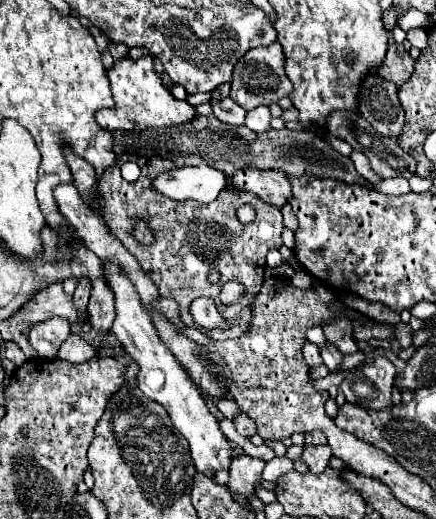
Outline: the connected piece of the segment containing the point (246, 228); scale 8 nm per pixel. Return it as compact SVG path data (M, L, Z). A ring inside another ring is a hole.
M127 155L129 161L135 161L141 167L141 177L135 183L127 183L121 177L119 165L105 171L103 179L99 181L99 191L101 191L101 203L103 203L103 219L107 227L117 233L117 239L137 257L145 273L155 281L163 297L171 297L181 305L181 319L187 327L197 329L195 319L191 317L191 301L197 297L211 297L215 305L219 305L219 313L223 317L241 317L239 325L233 327L231 331L217 331L217 339L229 339L245 333L251 325L251 309L253 309L253 299L261 289L263 275L267 269L265 255L271 249L279 249L283 245L281 241L281 231L283 231L283 217L277 207L269 207L267 203L261 203L257 195L247 193L247 191L225 191L223 197L225 203L219 207L219 217L215 217L215 201L213 203L189 203L189 209L183 211L183 203L177 203L173 199L165 199L165 195L157 195L149 183L153 183L153 175L161 175L161 171L169 171L169 167L175 167L171 159L153 155L153 157L139 157L139 155ZM251 203L257 211L257 217L253 223L239 223L235 217L235 211L239 205ZM145 217L155 241L151 245L137 245L133 241L131 223L133 219ZM211 269L219 271L219 281L211 283L209 273ZM227 279L237 279L245 285L247 295L243 301L235 305L223 305L219 301L219 291Z

